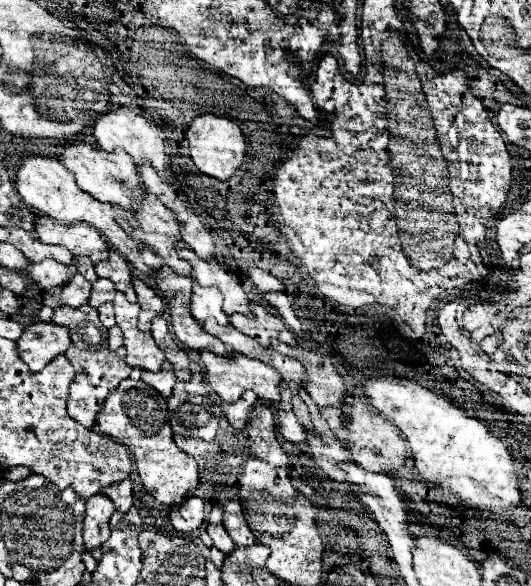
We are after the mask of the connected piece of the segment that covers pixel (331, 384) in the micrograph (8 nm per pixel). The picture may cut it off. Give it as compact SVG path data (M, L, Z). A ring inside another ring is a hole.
M272 340L272 348L282 352L288 358L296 358L304 370L306 378L302 380L302 386L310 394L310 398L316 402L316 406L342 406L342 400L346 396L346 388L342 378L336 372L336 366L330 362L328 356L320 356L310 350L302 350L294 346L288 346L280 340Z

